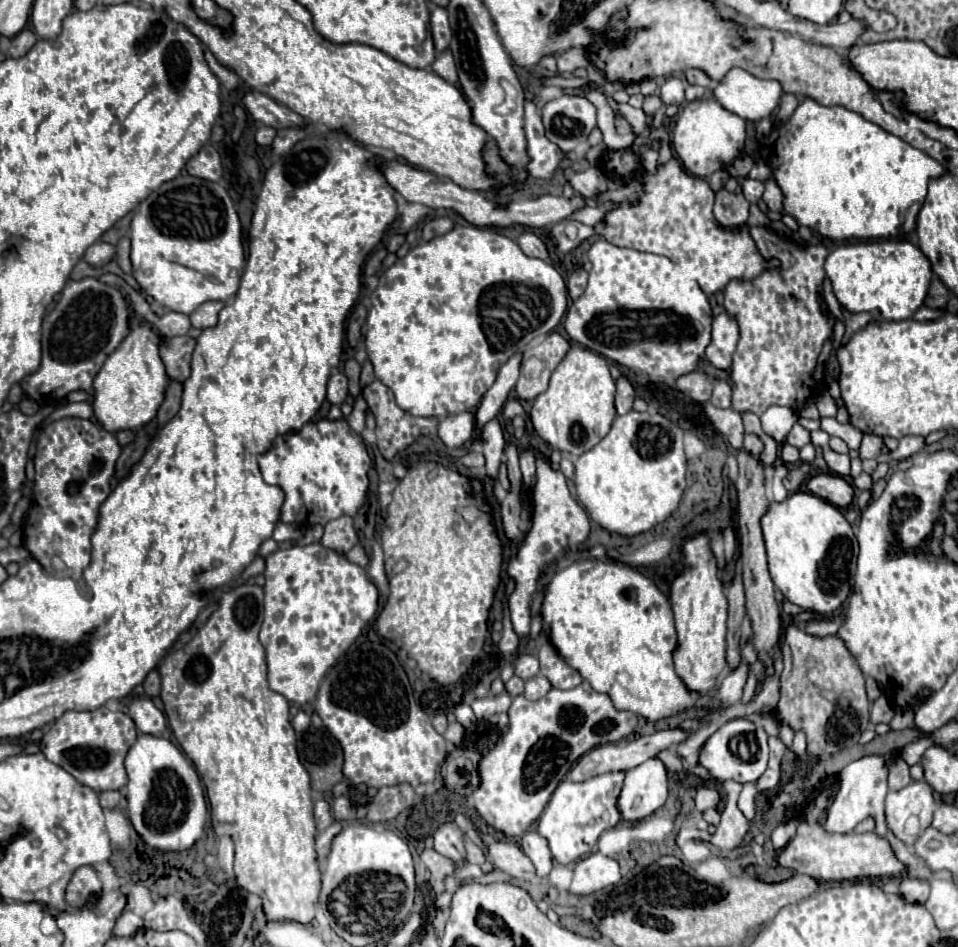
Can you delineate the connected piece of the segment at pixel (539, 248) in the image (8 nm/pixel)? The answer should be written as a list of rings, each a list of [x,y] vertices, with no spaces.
[[[523,232],[517,240],[519,248],[527,254],[527,256],[535,256],[535,258],[543,258],[543,260],[549,260],[549,250],[545,246],[543,240],[539,240],[533,232]]]

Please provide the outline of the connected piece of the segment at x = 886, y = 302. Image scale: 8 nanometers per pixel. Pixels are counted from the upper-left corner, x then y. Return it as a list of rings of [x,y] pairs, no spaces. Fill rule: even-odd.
[[[877,240],[843,244],[825,260],[825,274],[843,310],[879,312],[883,320],[907,320],[923,304],[931,282],[927,256],[907,240]]]

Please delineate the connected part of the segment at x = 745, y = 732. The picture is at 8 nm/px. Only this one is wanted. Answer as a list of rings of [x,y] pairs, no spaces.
[[[735,718],[725,722],[713,736],[705,740],[705,744],[699,750],[699,764],[721,782],[737,780],[745,784],[757,780],[767,768],[767,758],[769,758],[767,732],[763,730],[763,726],[755,724],[749,718]]]

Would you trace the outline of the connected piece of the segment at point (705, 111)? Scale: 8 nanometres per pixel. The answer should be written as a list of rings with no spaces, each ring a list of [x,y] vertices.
[[[701,98],[687,102],[683,112],[675,120],[673,128],[673,150],[681,162],[681,166],[699,178],[707,178],[709,174],[723,170],[733,164],[737,156],[745,148],[745,120],[727,112],[715,98]]]

